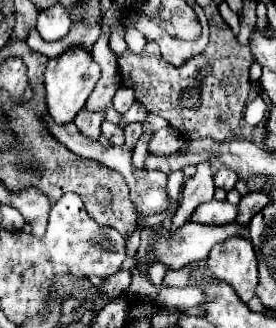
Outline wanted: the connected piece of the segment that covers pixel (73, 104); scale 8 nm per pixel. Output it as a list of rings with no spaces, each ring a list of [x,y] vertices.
[[[81,44],[69,48],[65,54],[57,56],[57,58],[51,58],[47,62],[47,70],[45,70],[45,88],[47,88],[45,100],[47,100],[47,110],[49,110],[51,118],[59,124],[73,122],[73,118],[77,116],[77,112],[83,108],[89,94],[93,92],[99,76],[101,76],[99,64],[93,60],[89,50]]]

